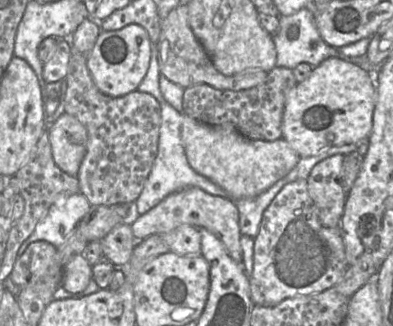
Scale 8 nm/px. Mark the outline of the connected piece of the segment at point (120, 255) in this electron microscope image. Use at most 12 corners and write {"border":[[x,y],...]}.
{"border":[[118,224],[100,240],[103,256],[127,266],[137,243],[131,225]]}

